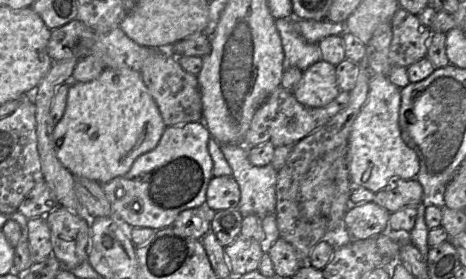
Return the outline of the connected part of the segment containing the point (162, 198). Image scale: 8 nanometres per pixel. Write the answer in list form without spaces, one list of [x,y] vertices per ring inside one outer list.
[[[202,120],[167,126],[157,146],[139,156],[125,175],[102,184],[103,191],[111,205],[112,216],[131,227],[146,226],[159,230],[172,226],[182,211],[206,204],[207,188],[213,177],[213,161],[208,151],[210,138],[211,134]]]

